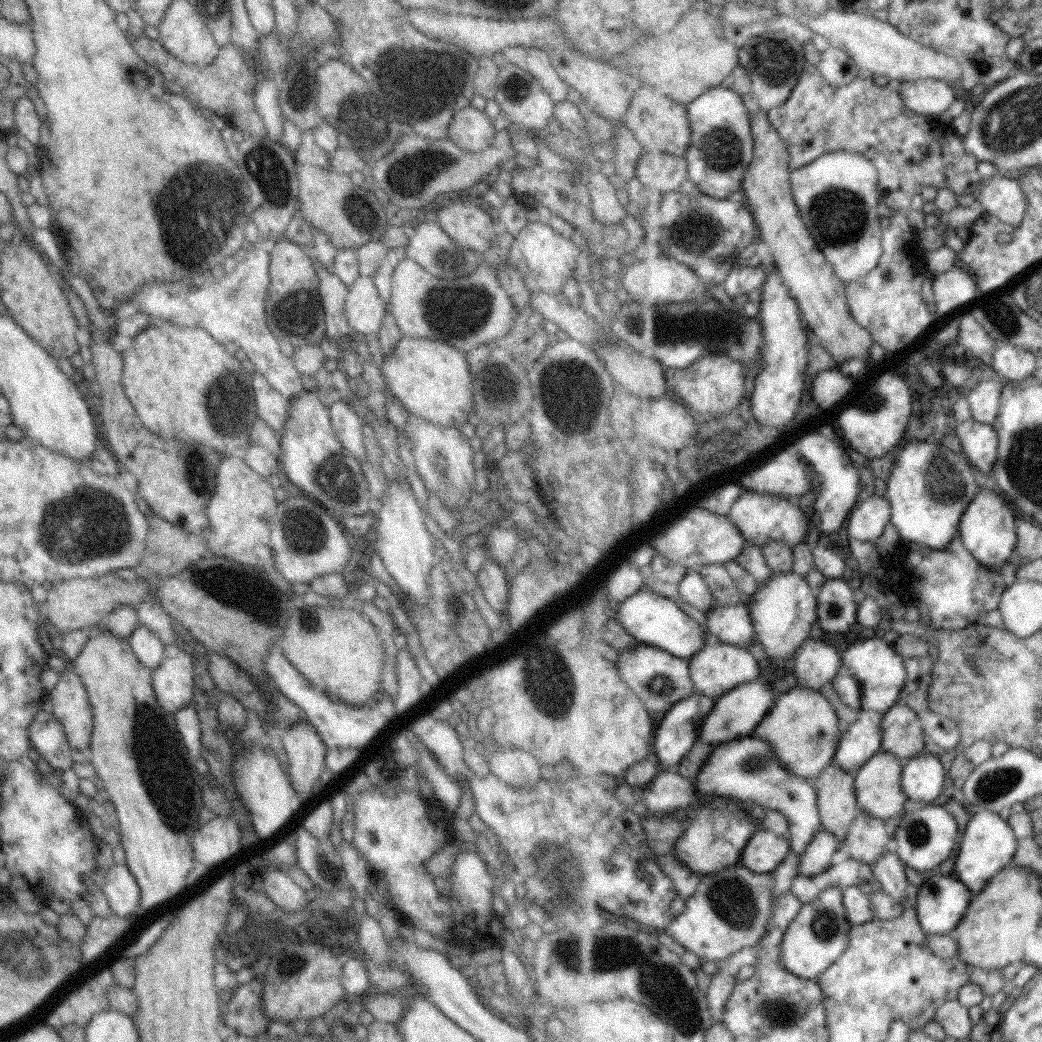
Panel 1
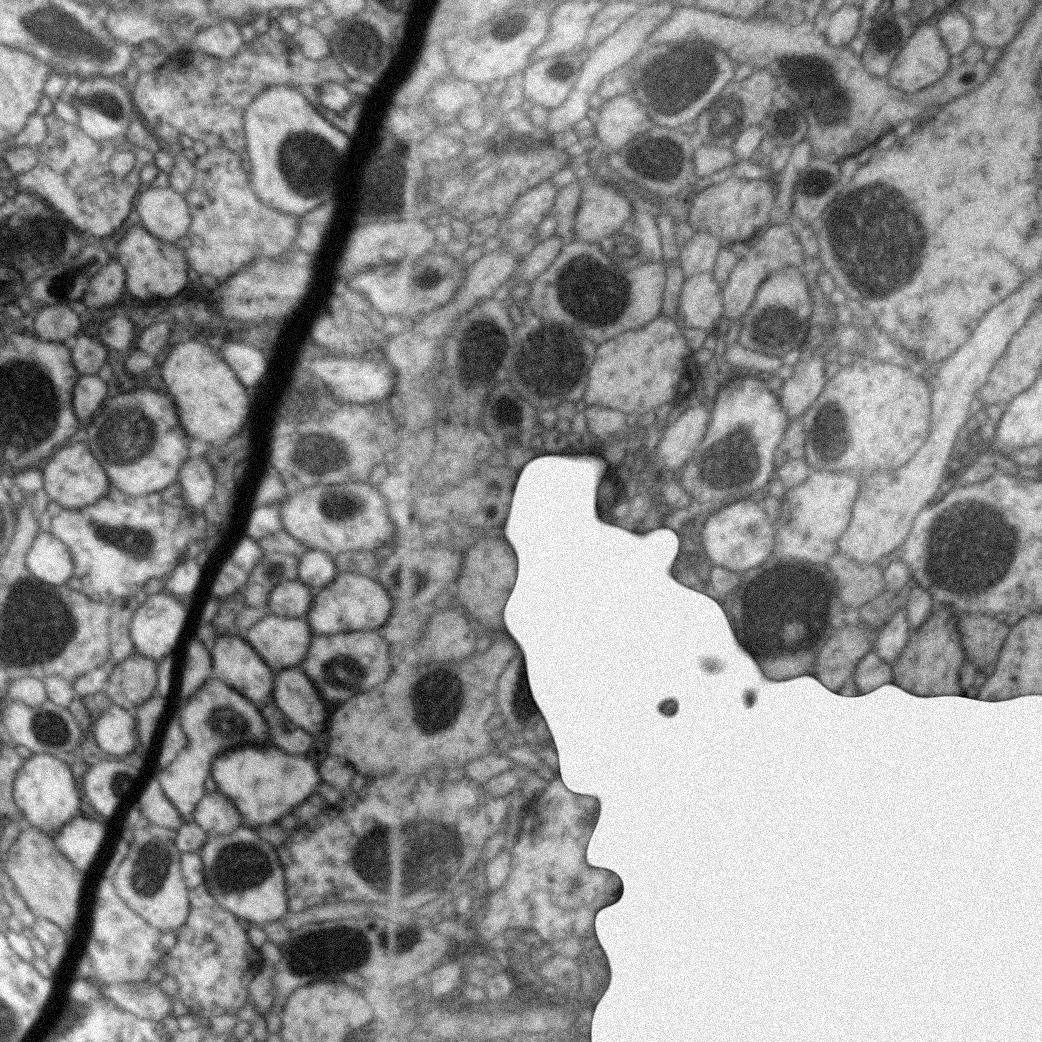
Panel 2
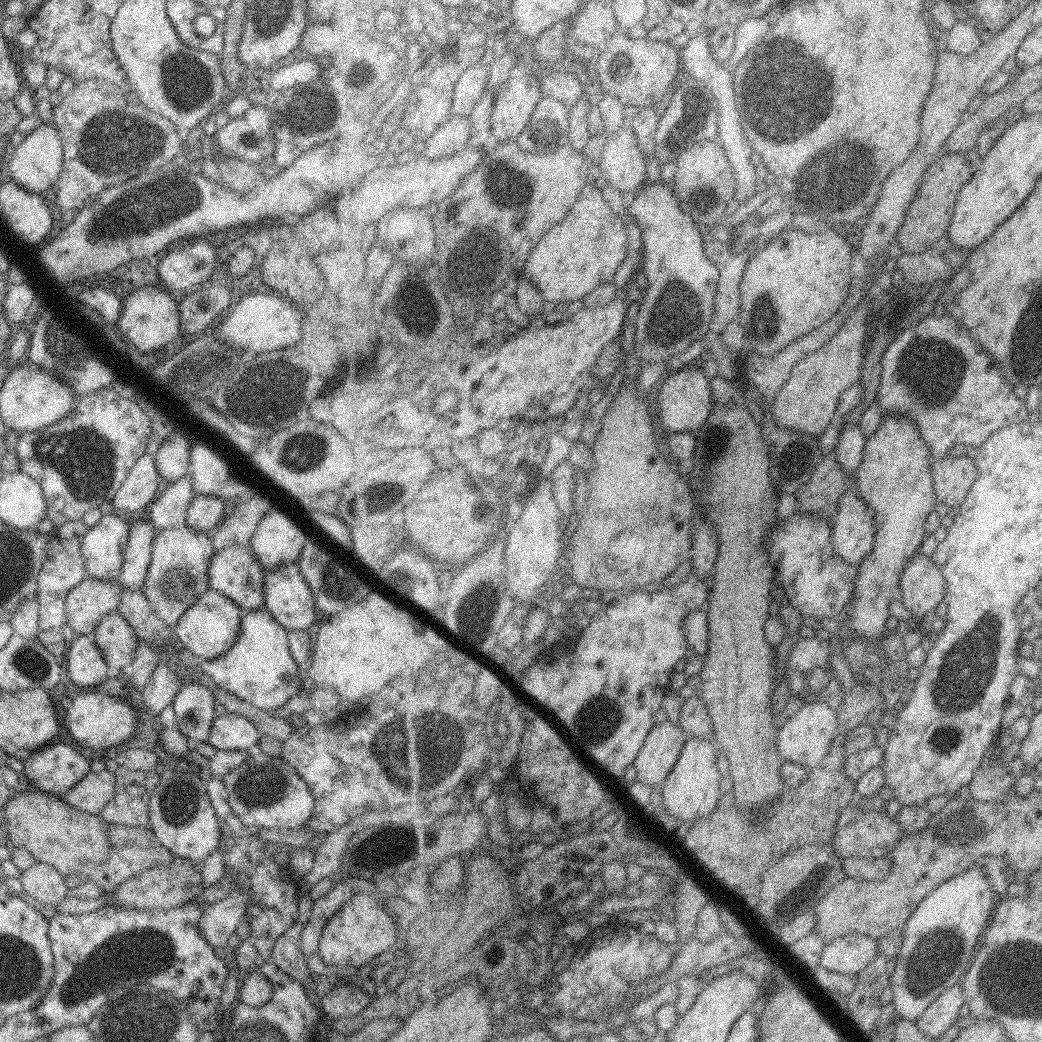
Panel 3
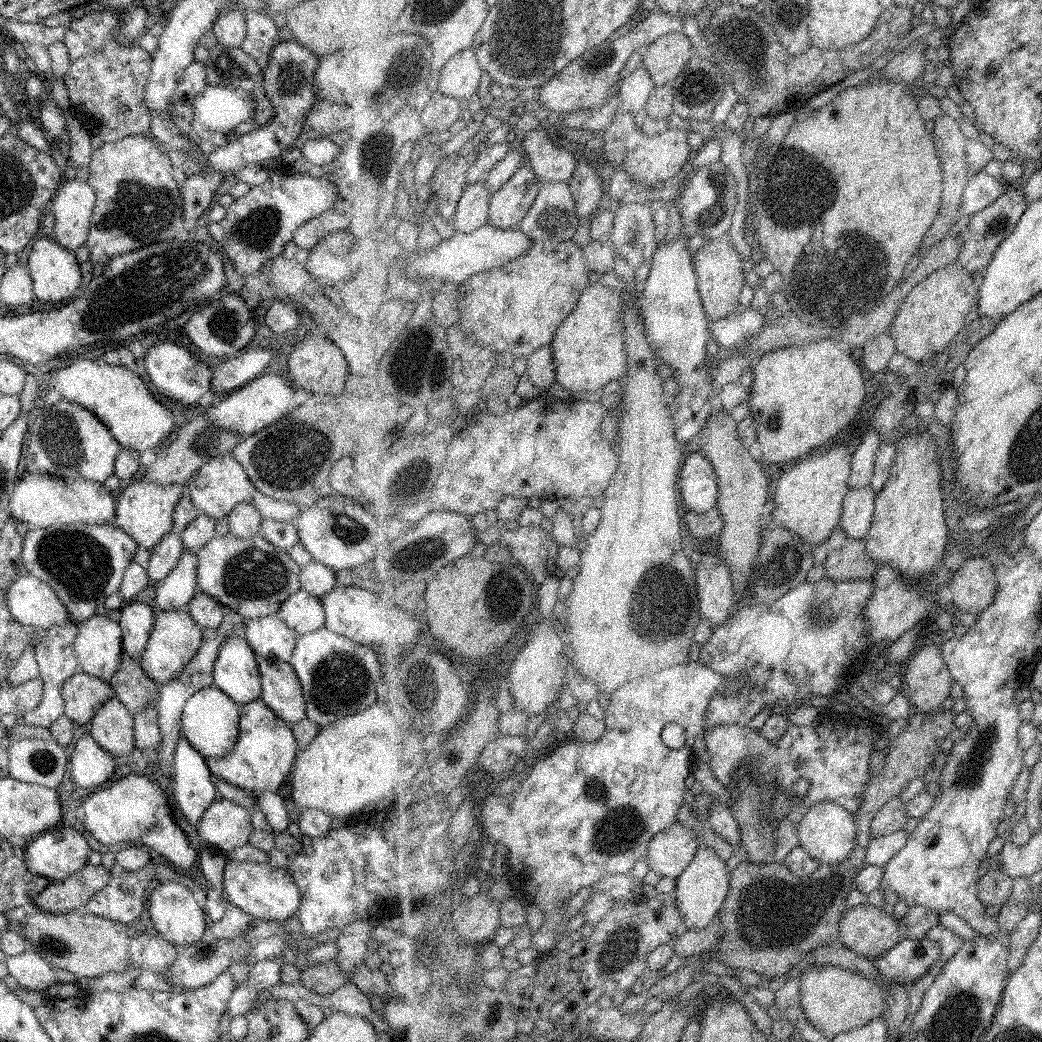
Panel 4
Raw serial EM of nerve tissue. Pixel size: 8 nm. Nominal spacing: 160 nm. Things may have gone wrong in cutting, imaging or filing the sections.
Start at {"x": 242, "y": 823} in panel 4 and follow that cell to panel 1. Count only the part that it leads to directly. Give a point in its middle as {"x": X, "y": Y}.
{"x": 767, "y": 850}

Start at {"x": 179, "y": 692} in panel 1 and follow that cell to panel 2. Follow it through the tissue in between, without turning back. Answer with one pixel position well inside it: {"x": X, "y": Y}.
{"x": 875, "y": 678}

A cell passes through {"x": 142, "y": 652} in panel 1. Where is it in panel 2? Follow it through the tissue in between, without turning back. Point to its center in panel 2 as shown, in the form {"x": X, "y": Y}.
{"x": 895, "y": 633}

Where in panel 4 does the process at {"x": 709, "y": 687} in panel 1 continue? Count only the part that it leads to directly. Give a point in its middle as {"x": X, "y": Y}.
{"x": 268, "y": 638}

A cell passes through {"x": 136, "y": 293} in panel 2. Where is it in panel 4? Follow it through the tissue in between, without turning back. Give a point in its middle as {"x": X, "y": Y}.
{"x": 53, "y": 274}

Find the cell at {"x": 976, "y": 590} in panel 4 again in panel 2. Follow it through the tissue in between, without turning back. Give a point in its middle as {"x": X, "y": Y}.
{"x": 984, "y": 637}

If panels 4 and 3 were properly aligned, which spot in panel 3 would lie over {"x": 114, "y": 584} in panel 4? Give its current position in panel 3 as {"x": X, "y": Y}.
{"x": 122, "y": 479}

